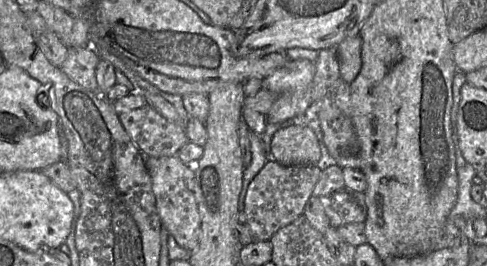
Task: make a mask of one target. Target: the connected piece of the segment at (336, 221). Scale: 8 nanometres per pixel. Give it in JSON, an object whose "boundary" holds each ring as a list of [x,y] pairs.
{"boundary":[[[343,189],[331,195],[320,197],[329,226],[338,228],[349,223],[364,222],[367,206],[364,192]]]}

